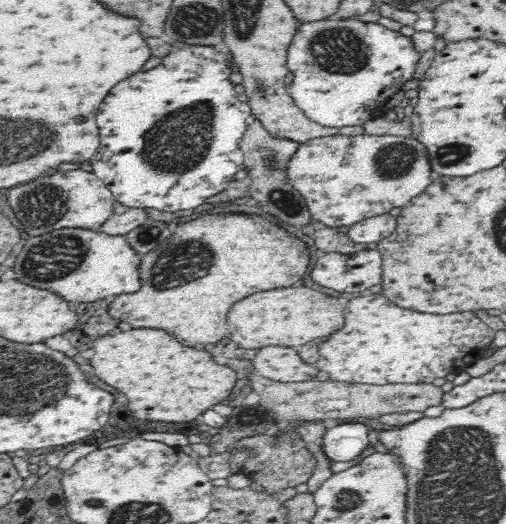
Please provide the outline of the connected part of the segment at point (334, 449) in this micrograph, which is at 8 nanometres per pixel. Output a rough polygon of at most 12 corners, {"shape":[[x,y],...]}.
{"shape":[[358,421],[323,426],[321,453],[332,462],[356,459],[369,446]]}

